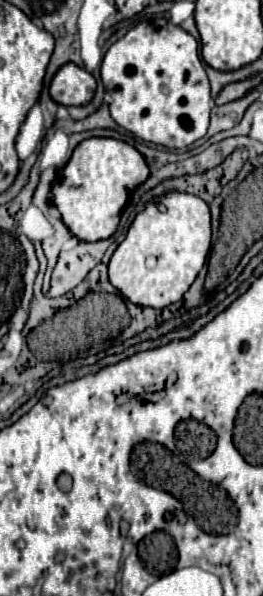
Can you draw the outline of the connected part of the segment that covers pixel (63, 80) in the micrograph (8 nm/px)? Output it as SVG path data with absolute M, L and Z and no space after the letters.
M65 64L51 82L51 98L63 106L85 106L95 96L97 82L91 72L77 64Z

